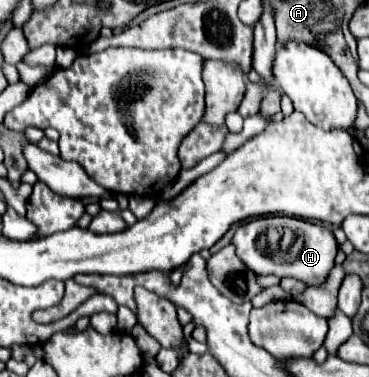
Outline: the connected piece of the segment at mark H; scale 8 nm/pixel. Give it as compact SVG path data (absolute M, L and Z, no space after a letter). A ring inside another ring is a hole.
M266 216L266 218L250 220L236 230L232 244L236 246L238 258L250 270L254 270L254 274L272 274L278 278L292 276L296 280L306 282L308 286L322 286L326 282L326 278L334 266L334 258L336 258L336 250L338 250L338 242L328 228L302 220L302 218L294 218L294 216ZM272 228L280 234L282 232L292 234L292 244L288 248L288 254L284 254L284 250L282 250L282 238L276 248L270 246L268 232Z

